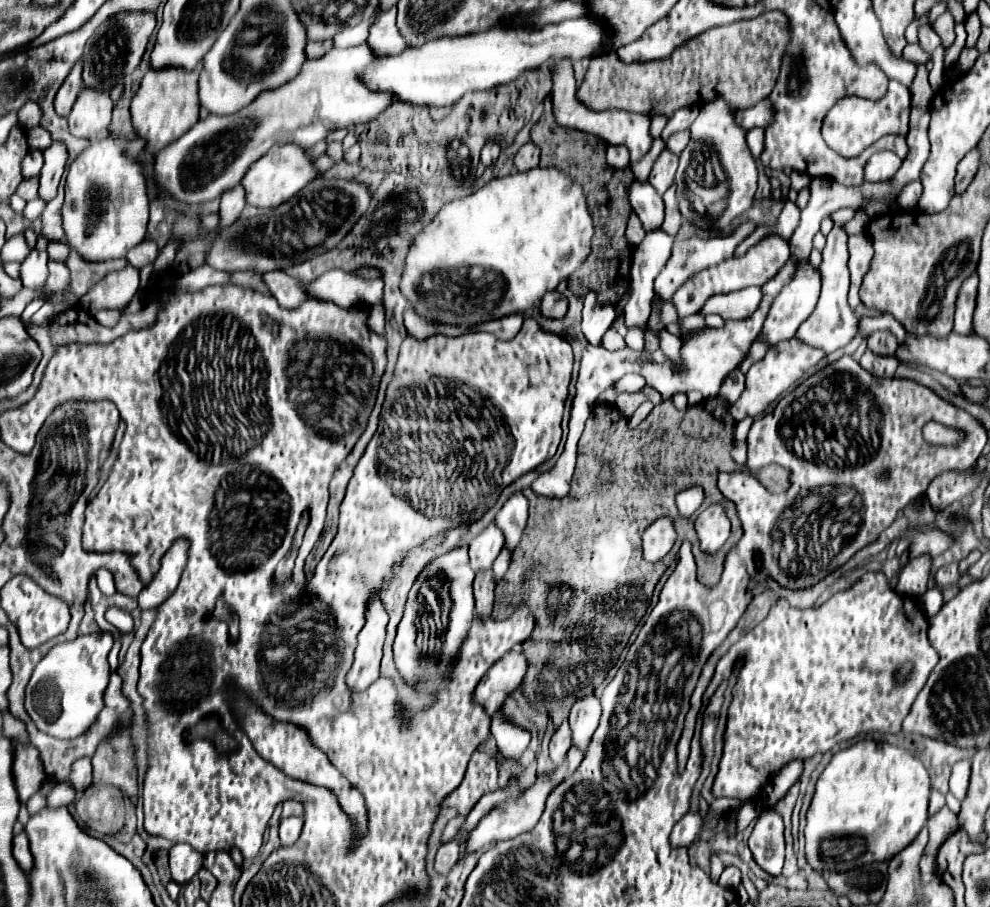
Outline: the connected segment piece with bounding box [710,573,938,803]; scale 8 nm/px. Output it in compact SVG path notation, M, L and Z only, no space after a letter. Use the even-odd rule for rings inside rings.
M866 573L848 591L836 593L816 609L794 609L784 597L772 603L768 617L742 635L742 639L718 661L720 665L716 667L716 677L710 685L718 687L722 679L730 677L734 661L744 661L726 723L720 771L712 787L714 797L736 797L742 803L752 801L754 795L760 795L758 791L768 783L768 779L794 759L808 759L816 753L826 753L836 741L848 741L861 734L900 733L904 717L910 713L916 695L922 691L930 671L938 663L938 653L928 641L924 621L926 617L920 615L918 607L888 585L884 573ZM902 663L912 663L914 673L906 687L898 689L894 685L894 669Z

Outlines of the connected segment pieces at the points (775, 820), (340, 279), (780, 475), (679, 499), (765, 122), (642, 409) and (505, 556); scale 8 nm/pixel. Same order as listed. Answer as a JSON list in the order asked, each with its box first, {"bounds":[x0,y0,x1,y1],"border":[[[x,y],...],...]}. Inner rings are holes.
[{"bounds":[750,809,784,875],"border":[[[766,809],[752,835],[750,835],[750,851],[754,861],[770,875],[780,875],[784,865],[784,823],[776,811]]]},{"bounds":[308,269,382,309],"border":[[[332,269],[320,275],[314,283],[308,285],[310,295],[318,299],[332,301],[342,309],[360,307],[368,309],[372,305],[382,303],[382,281],[380,279],[364,279],[354,273],[346,273],[342,269]]]},{"bounds":[754,465,790,493],"border":[[[770,465],[766,469],[760,469],[754,473],[754,477],[770,491],[770,493],[782,493],[790,487],[788,483],[788,471],[778,465]]]},{"bounds":[676,487,702,515],"border":[[[690,487],[676,495],[676,507],[680,515],[692,515],[702,503],[702,487]]]},{"bounds":[736,99,774,129],"border":[[[768,99],[756,103],[754,107],[748,107],[744,111],[738,111],[736,119],[738,123],[744,127],[744,129],[754,129],[754,127],[762,127],[766,129],[772,121],[772,115],[774,115],[774,109],[770,105]]]},{"bounds":[628,401,654,427],"border":[[[644,401],[644,403],[634,411],[634,415],[630,417],[630,421],[628,421],[628,423],[630,423],[630,427],[636,427],[640,421],[644,421],[644,419],[648,417],[648,413],[652,411],[652,407],[654,407],[654,405],[652,405],[650,401]]]},{"bounds":[492,547,510,581],"border":[[[504,547],[502,551],[500,551],[500,555],[496,557],[496,561],[494,561],[494,565],[492,565],[492,569],[494,569],[494,577],[496,577],[496,581],[500,581],[500,577],[506,573],[506,569],[508,569],[508,565],[510,565],[510,549],[508,547]]]}]

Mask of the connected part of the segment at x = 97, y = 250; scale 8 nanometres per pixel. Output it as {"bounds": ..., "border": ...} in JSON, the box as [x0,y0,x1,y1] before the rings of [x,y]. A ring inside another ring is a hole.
{"bounds":[62,137,148,261],"border":[[[112,137],[92,143],[68,167],[62,205],[62,229],[86,261],[108,261],[126,257],[126,253],[144,241],[148,223],[146,173],[136,159],[124,155],[124,149]]]}

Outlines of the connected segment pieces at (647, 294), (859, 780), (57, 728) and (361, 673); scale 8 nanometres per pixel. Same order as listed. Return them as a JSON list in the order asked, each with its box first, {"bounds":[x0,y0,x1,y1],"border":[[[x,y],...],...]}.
[{"bounds":[624,229,672,331],"border":[[[656,229],[656,231],[650,231],[646,233],[646,237],[642,239],[642,243],[638,247],[634,247],[632,251],[632,273],[630,273],[630,279],[632,279],[632,295],[624,307],[624,323],[628,329],[632,327],[642,327],[646,331],[646,325],[648,325],[648,317],[650,317],[650,303],[652,303],[652,297],[654,297],[654,279],[656,275],[662,271],[662,267],[666,265],[668,257],[670,257],[670,249],[672,249],[672,237],[666,235],[662,229]]]},{"bounds":[804,739,945,873],"border":[[[874,739],[858,741],[856,745],[836,753],[830,765],[818,777],[816,793],[806,813],[806,829],[804,829],[806,861],[816,871],[838,871],[838,873],[850,871],[866,863],[886,861],[896,853],[900,853],[904,847],[908,847],[918,835],[918,831],[926,825],[928,816],[931,817],[939,811],[945,802],[945,796],[939,791],[931,789],[930,794],[930,779],[926,775],[926,769],[906,749],[900,749],[886,741]]]},{"bounds":[24,633,114,739],"border":[[[110,633],[82,635],[74,641],[52,647],[48,655],[34,667],[26,685],[24,709],[36,723],[38,731],[56,739],[76,739],[90,727],[90,723],[94,723],[98,711],[102,709],[104,689],[110,677],[106,655],[110,653],[112,643],[114,639]]]},{"bounds":[348,593,388,691],"border":[[[374,593],[366,603],[366,625],[358,635],[358,647],[354,665],[348,675],[348,685],[356,691],[364,691],[378,679],[380,659],[382,659],[382,645],[386,637],[388,625],[388,611],[378,593]]]}]

